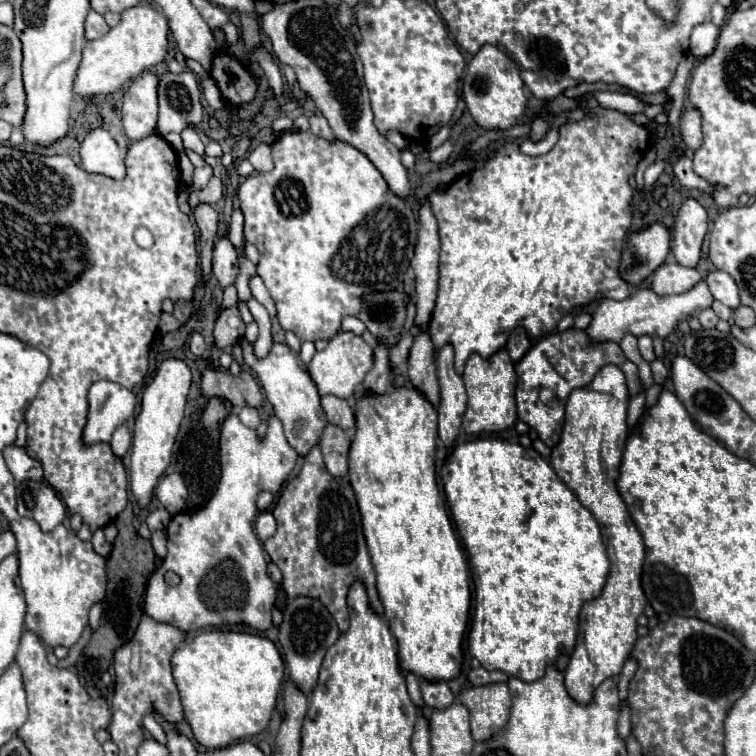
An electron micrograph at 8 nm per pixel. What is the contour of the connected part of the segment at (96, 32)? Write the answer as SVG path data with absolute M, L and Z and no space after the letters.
M90 11L86 17L86 39L98 39L104 37L110 31L110 27L106 25L104 17L96 11Z

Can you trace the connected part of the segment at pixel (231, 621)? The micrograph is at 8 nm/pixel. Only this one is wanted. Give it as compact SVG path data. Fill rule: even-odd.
M230 413L220 431L220 465L222 475L216 493L212 499L194 513L178 513L168 523L168 555L162 561L162 565L152 573L144 597L144 611L162 623L170 623L174 627L180 627L184 631L196 631L202 627L220 627L220 625L250 625L252 629L266 631L272 626L272 607L276 602L276 584L266 573L267 560L263 546L254 533L254 519L258 517L256 499L262 489L278 489L288 479L290 471L294 469L298 459L298 453L288 445L282 423L278 417L268 419L268 431L266 437L260 441L256 437L256 431L246 427L236 413ZM168 571L174 571L180 575L180 583L176 587L170 587L164 581L164 575Z

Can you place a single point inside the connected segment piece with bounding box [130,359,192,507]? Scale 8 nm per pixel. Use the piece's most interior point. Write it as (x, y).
(163, 402)

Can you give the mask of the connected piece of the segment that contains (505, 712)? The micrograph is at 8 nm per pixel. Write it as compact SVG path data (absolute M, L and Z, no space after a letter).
M490 683L484 687L464 689L458 695L458 703L470 711L474 741L490 739L496 731L500 731L510 717L512 705L506 683Z

